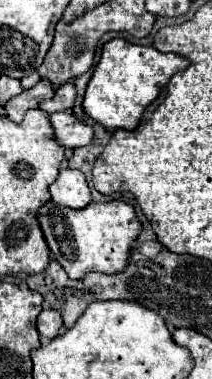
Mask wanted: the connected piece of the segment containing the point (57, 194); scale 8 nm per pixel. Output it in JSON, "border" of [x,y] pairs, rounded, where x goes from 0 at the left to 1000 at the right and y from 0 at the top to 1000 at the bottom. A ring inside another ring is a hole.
{"border":[[[288,446],[259,483],[231,488],[241,525],[297,546],[392,551],[429,536],[429,509],[401,462],[373,446]]]}

